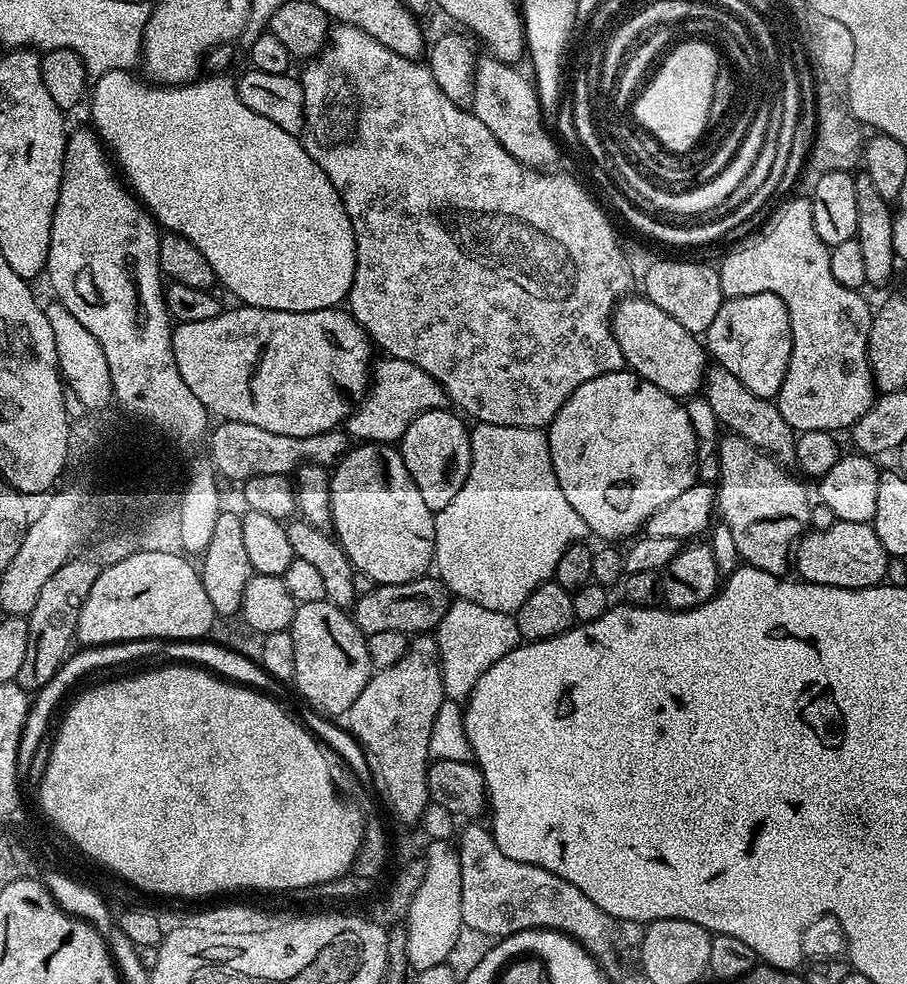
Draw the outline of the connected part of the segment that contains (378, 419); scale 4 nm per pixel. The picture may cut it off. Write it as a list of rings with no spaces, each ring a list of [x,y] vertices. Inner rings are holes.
[[[377,359],[371,369],[370,383],[363,400],[353,408],[346,421],[346,431],[349,437],[360,442],[395,445],[403,438],[406,426],[410,426],[418,414],[445,407],[449,399],[441,384],[430,378],[426,370],[414,366],[414,362],[380,359],[384,360]]]

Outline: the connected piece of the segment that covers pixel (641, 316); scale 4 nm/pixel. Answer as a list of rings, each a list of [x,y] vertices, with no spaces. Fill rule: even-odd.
[[[640,294],[621,299],[612,312],[611,325],[614,338],[618,342],[618,350],[622,350],[625,365],[631,371],[654,382],[658,390],[666,390],[666,394],[677,398],[692,396],[695,392],[697,395],[701,391],[706,371],[705,345],[696,341],[699,339],[693,332],[674,322],[670,314],[658,310],[654,302]]]

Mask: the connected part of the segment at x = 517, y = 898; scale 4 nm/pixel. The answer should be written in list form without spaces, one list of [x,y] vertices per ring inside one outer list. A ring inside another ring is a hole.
[[[470,822],[460,836],[457,852],[462,870],[462,920],[465,929],[472,929],[491,938],[503,938],[512,933],[525,932],[526,929],[543,928],[563,931],[583,945],[594,960],[610,958],[610,944],[604,930],[617,931],[616,922],[596,903],[590,901],[573,883],[566,882],[562,876],[551,874],[537,864],[514,862],[501,855],[492,841],[492,831],[480,822]]]

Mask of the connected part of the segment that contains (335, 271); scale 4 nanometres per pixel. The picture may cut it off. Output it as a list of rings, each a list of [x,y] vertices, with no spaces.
[[[116,69],[94,80],[90,88],[90,100],[92,96],[90,124],[118,168],[118,163],[120,163],[119,171],[132,195],[152,213],[152,219],[157,225],[161,229],[180,233],[194,246],[198,246],[202,258],[210,262],[217,281],[221,285],[224,283],[240,299],[237,301],[241,305],[266,310],[286,310],[287,312],[309,312],[343,305],[348,299],[348,291],[354,282],[354,266],[356,265],[354,230],[350,226],[350,218],[346,214],[346,206],[338,190],[334,190],[322,166],[318,166],[318,162],[310,158],[303,143],[293,133],[282,130],[282,126],[274,126],[270,118],[262,118],[262,114],[254,114],[254,110],[242,106],[236,93],[236,80],[233,77],[224,76],[228,74],[208,74],[212,76],[206,77],[205,75],[203,78],[193,80],[190,84],[175,86],[161,86],[139,75],[138,77],[131,75],[134,75],[131,71]]]

